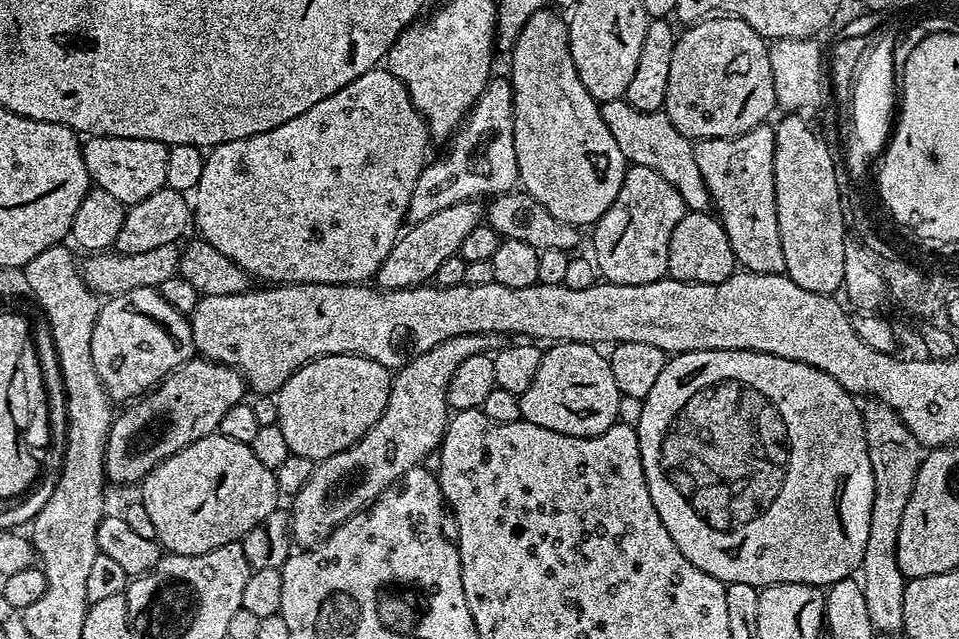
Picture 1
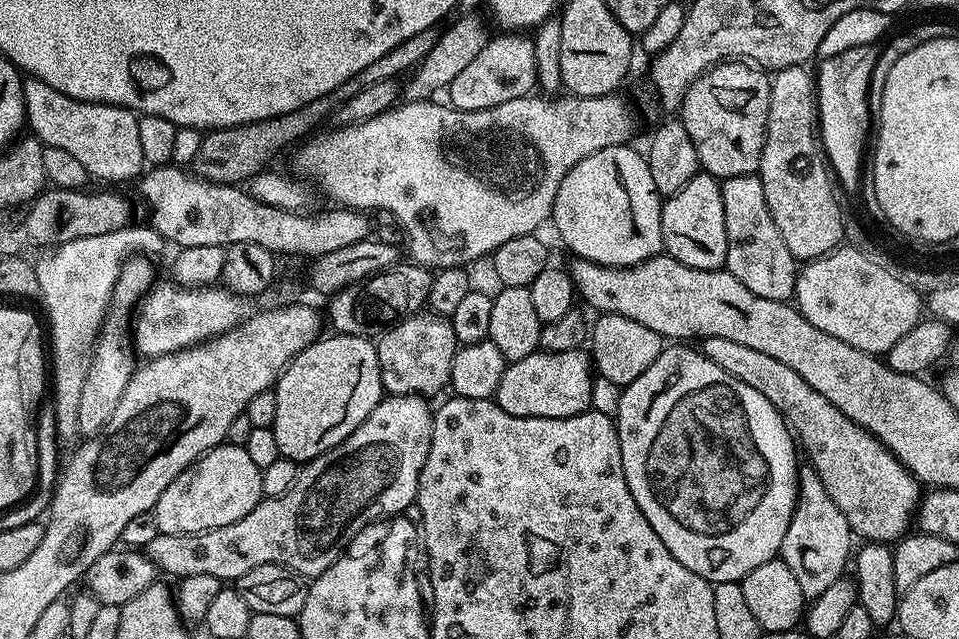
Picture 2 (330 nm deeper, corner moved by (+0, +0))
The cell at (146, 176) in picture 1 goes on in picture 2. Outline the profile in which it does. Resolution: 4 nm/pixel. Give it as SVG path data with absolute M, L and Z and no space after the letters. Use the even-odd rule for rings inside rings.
M25 79L24 83L24 118L31 135L38 137L40 143L58 150L66 150L82 166L86 166L89 177L100 180L132 180L145 171L142 158L142 145L138 135L140 116L131 108L123 108L117 104L95 104L82 102L78 98L70 98L62 94L62 90L54 90L54 86L46 86L46 82Z

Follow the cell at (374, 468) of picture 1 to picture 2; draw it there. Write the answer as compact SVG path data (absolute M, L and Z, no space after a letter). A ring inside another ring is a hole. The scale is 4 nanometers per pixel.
M385 395L383 400L378 402L378 406L374 406L374 410L370 410L370 414L366 418L366 422L362 422L362 426L358 426L358 430L354 430L354 434L350 434L338 446L334 446L330 450L326 450L318 458L307 461L297 471L294 486L290 486L290 490L286 490L286 494L281 496L270 496L261 500L258 506L254 506L254 510L250 510L250 514L246 514L246 518L242 518L238 522L230 522L230 526L218 526L214 530L206 530L205 532L195 532L194 534L182 534L175 536L174 534L160 533L154 538L154 542L150 542L147 546L147 555L152 557L157 569L161 573L164 572L168 576L176 576L175 578L183 578L185 576L193 576L194 574L210 574L214 578L218 578L221 582L235 582L242 578L242 574L246 574L246 570L254 570L254 566L266 566L267 564L281 564L283 568L288 568L295 572L301 578L315 578L320 576L326 569L333 564L334 561L345 555L348 543L363 530L367 524L372 524L375 520L380 520L383 516L387 518L396 518L409 507L410 509L416 503L416 491L418 490L418 482L420 481L420 471L426 462L426 454L430 454L430 438L432 437L432 418L434 408L423 396L390 396Z

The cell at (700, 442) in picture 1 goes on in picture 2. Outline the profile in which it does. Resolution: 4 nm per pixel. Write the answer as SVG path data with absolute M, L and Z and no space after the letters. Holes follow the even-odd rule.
M672 342L660 351L658 358L654 358L654 366L650 366L646 374L634 378L634 382L627 384L621 391L620 405L614 419L622 450L622 470L630 486L630 494L634 494L634 502L638 502L642 514L646 514L646 522L654 526L654 534L662 538L666 550L670 550L670 554L674 554L674 558L678 558L678 562L682 562L686 570L694 570L694 574L706 578L713 585L718 585L722 582L739 582L746 574L750 574L750 570L762 566L762 562L770 562L779 557L782 538L790 526L790 518L796 509L797 441L778 409L766 397L758 394L754 386L746 386L746 382L738 382L734 374L726 374L722 366L714 366L714 362L710 362L710 358L706 358L703 351L696 349L695 352L692 346L684 342Z

